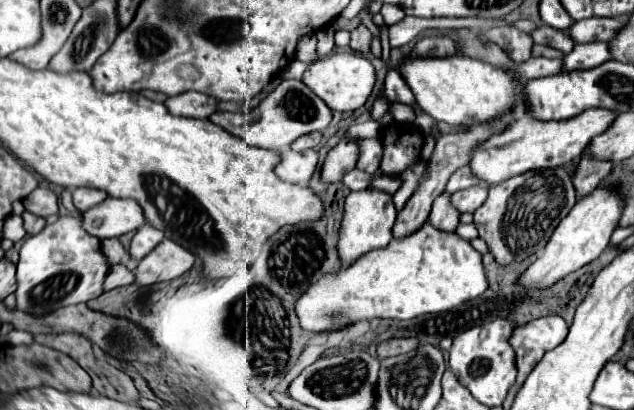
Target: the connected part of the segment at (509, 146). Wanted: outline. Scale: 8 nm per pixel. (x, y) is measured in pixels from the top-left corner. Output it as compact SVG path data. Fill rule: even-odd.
M584 111L584 115L578 115L576 119L564 119L564 121L538 121L528 115L518 117L504 133L492 135L486 143L482 143L470 161L472 173L486 181L488 185L498 185L514 175L526 173L530 169L544 169L544 167L558 167L564 163L570 163L578 159L588 143L608 131L608 127L616 121L618 115L612 115L612 111Z

